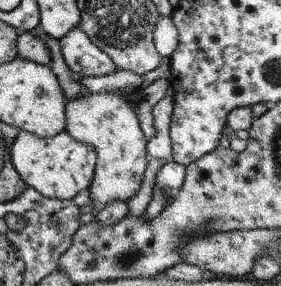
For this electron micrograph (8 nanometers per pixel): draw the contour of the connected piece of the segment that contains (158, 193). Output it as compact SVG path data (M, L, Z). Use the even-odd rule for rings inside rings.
M172 160L162 164L155 174L150 202L141 214L145 220L156 218L161 213L165 207L165 200L180 188L184 175L185 165L175 163Z

